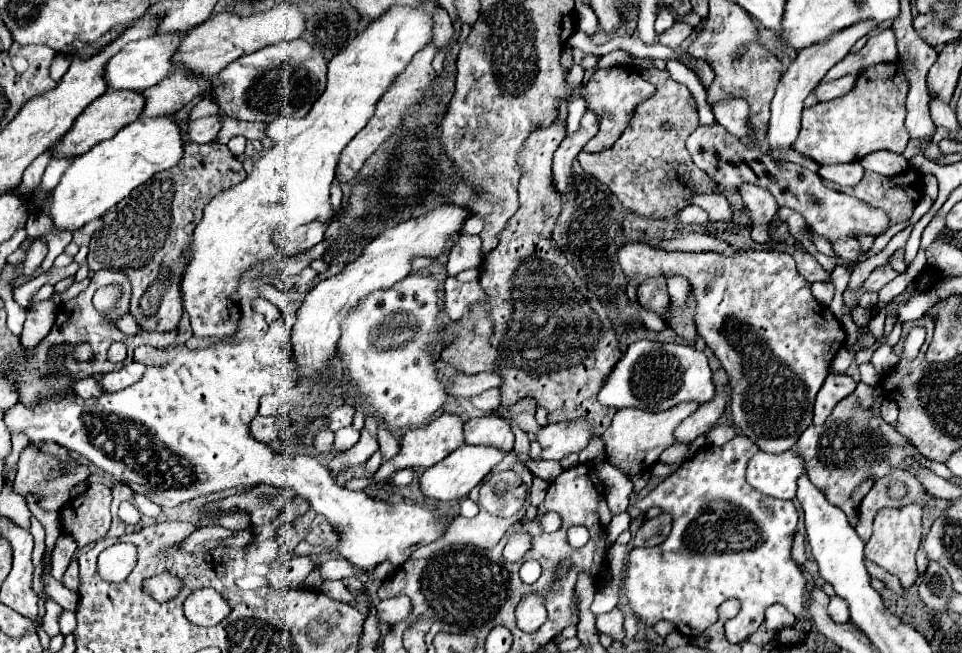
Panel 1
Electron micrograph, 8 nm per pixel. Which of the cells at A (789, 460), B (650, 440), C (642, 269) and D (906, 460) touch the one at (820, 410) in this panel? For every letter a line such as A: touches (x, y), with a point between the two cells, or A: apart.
A: apart
B: apart
C: touches (816, 395)
D: touches (832, 409)

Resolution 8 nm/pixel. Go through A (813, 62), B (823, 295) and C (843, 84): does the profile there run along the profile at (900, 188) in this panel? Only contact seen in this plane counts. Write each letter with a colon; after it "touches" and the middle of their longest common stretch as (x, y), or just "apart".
A: apart
B: apart
C: apart

